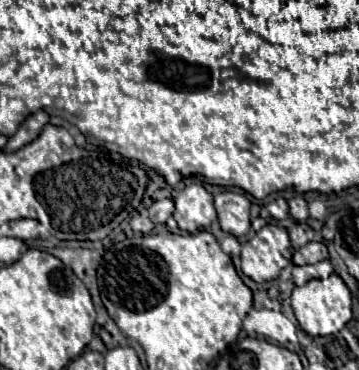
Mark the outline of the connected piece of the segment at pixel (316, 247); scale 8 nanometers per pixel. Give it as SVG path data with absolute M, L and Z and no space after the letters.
M309 242L299 252L305 256L307 264L315 264L315 262L321 262L321 260L327 260L329 258L327 246L323 242Z

